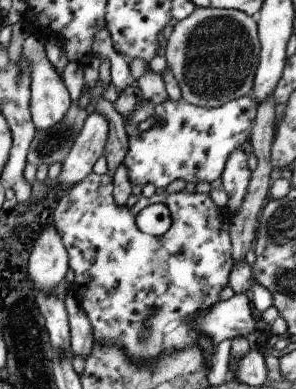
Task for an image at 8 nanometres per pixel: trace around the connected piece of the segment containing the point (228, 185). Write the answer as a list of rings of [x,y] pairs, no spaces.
[[[237,147],[231,151],[220,177],[222,180],[221,189],[224,189],[229,197],[226,210],[233,209],[238,212],[247,195],[252,172],[247,166],[248,155],[245,154],[245,148]]]

